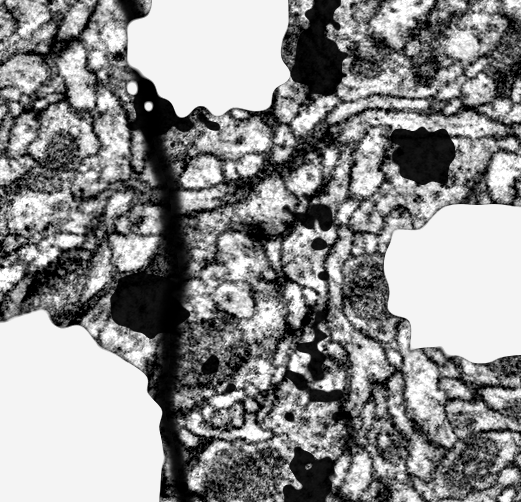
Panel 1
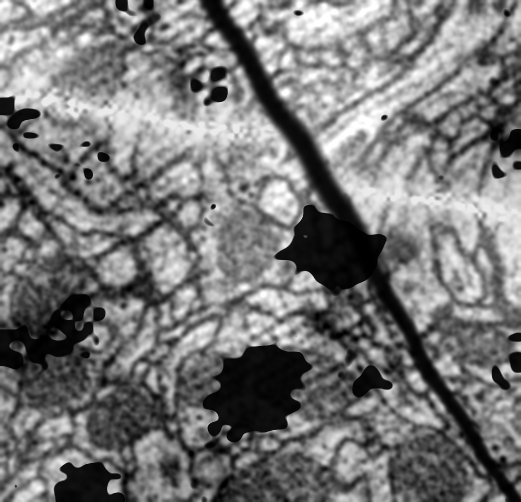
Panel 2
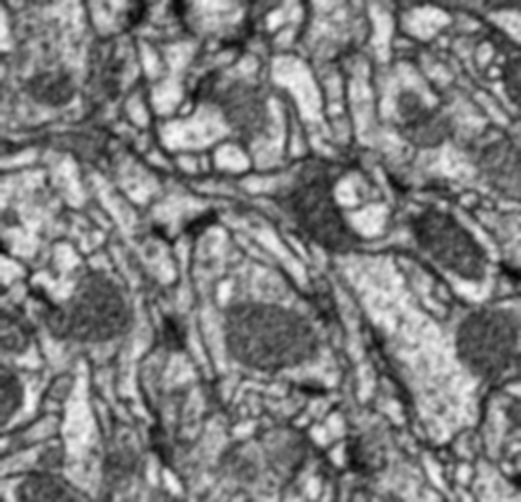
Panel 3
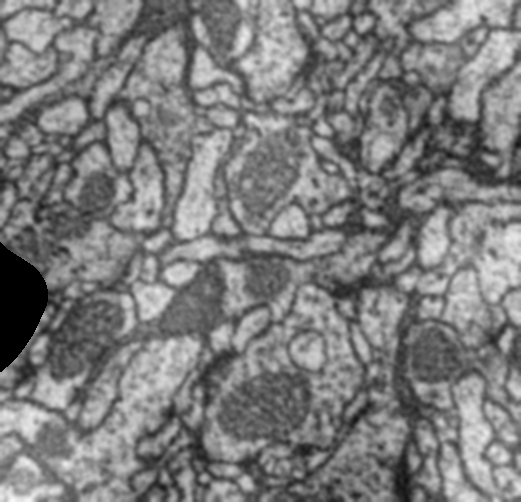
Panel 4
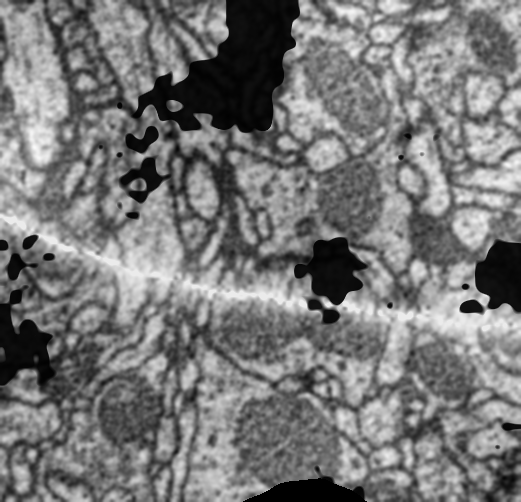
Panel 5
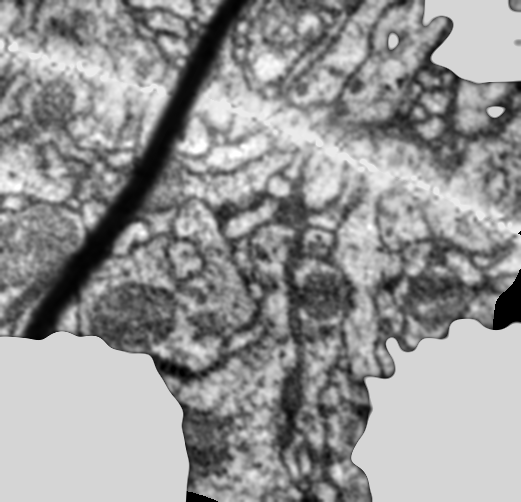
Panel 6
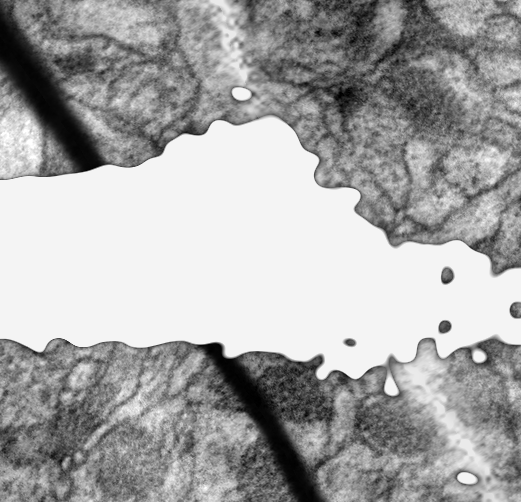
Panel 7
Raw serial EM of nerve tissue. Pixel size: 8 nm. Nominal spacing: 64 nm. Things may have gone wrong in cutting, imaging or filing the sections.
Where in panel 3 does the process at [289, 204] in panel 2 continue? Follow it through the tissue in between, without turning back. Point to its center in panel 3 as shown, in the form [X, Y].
[229, 158]

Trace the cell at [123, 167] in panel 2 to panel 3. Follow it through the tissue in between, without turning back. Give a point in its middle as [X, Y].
[380, 7]

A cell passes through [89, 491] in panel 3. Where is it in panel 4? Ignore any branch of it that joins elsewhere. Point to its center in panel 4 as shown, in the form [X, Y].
[469, 393]

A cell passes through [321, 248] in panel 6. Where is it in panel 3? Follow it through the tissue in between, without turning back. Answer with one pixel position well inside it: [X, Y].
[100, 262]

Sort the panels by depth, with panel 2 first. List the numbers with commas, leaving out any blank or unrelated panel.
2, 7, 5, 6, 4, 1, 3

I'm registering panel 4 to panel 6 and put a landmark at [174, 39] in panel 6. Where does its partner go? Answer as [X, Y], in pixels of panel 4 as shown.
[230, 116]

